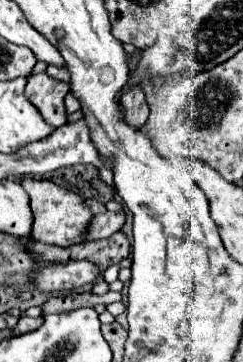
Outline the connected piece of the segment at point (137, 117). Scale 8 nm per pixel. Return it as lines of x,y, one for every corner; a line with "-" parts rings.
133,85
133,89
127,89
121,97
121,103
125,107
125,121
137,129
141,129
147,121
149,109
145,103
145,93
141,85

